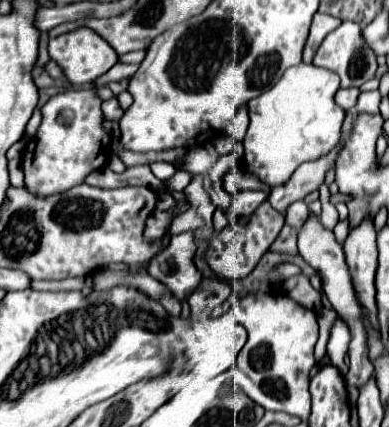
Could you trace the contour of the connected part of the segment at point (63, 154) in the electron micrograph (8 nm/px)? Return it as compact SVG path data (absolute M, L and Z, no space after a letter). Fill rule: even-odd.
M118 62L98 80L94 80L94 88L60 92L42 106L42 122L38 126L32 146L28 144L22 158L24 188L28 192L34 192L34 196L50 196L66 192L82 184L90 172L108 164L110 136L104 130L104 114L100 110L102 100L98 98L98 88L110 84L112 80L122 80L128 74L134 74L136 70L138 70L136 64Z

